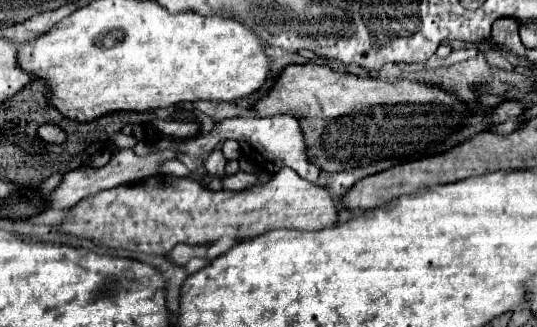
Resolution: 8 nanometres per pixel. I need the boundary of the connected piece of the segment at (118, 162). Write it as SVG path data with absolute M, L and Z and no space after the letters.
M118 149L112 159L100 167L100 169L76 169L76 171L70 171L68 175L64 175L62 183L54 189L54 193L46 199L48 201L48 207L54 207L54 209L64 209L64 207L74 207L80 199L88 197L88 195L94 195L98 191L104 191L104 189L112 189L112 187L118 187L122 183L130 183L130 181L138 181L142 177L150 177L150 175L156 175L158 173L158 165L166 159L174 159L176 153L170 151L170 149L164 149L160 153L152 153L148 157L139 157L130 149Z

